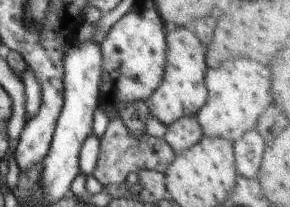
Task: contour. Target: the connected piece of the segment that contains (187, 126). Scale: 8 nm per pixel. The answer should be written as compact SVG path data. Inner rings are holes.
M195 116L182 117L176 123L167 125L164 139L166 143L172 147L175 155L180 155L182 151L194 147L196 143L200 143L204 137L202 128Z

